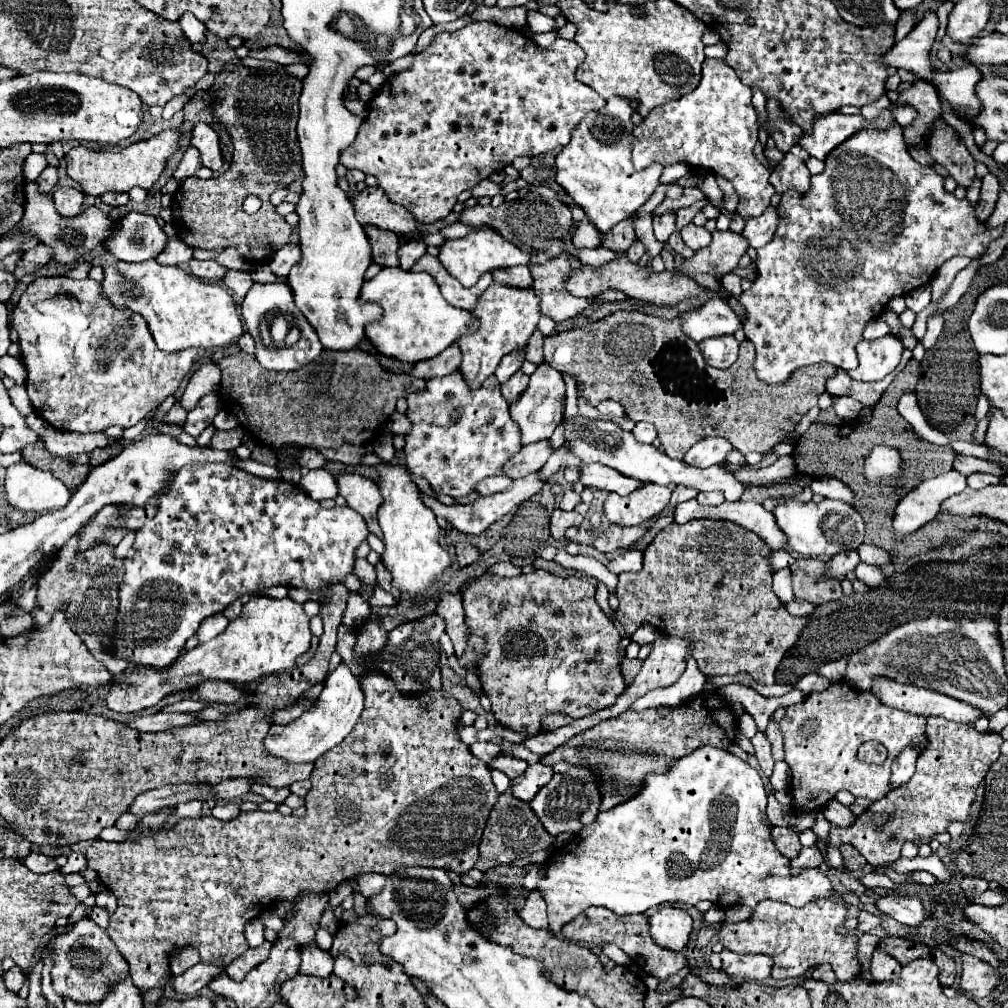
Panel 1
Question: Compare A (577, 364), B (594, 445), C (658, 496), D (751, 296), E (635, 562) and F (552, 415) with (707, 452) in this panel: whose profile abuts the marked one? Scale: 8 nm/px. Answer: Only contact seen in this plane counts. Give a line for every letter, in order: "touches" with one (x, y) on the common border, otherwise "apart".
A: touches (711, 436)
B: touches (700, 466)
C: apart
D: apart
E: apart
F: apart

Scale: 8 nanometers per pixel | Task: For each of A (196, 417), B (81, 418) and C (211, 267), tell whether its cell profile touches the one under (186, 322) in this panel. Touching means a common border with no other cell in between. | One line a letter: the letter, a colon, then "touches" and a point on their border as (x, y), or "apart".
A: apart
B: touches (147, 325)
C: touches (198, 276)

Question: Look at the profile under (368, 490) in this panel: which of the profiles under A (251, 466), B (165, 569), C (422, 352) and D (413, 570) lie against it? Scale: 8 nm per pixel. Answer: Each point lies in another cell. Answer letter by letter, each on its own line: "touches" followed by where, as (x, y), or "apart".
A: apart
B: touches (361, 516)
C: apart
D: touches (377, 510)

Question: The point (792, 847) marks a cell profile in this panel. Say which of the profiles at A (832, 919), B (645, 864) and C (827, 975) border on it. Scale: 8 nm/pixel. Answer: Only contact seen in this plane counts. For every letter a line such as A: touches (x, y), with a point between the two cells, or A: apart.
A: apart
B: touches (775, 846)
C: apart

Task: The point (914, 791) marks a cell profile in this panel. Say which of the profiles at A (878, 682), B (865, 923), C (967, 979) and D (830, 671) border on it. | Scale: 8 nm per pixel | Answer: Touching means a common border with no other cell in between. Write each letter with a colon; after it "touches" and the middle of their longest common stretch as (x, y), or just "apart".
A: touches (949, 719)
B: apart
C: apart
D: apart

